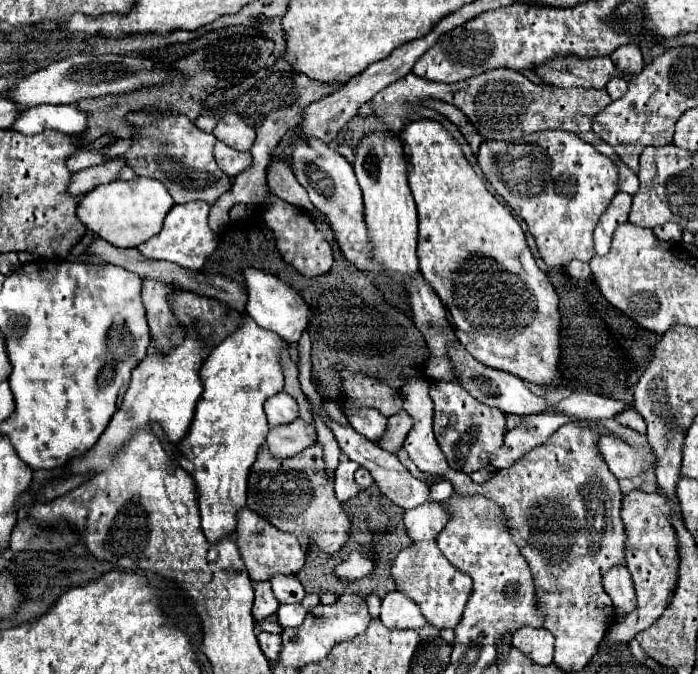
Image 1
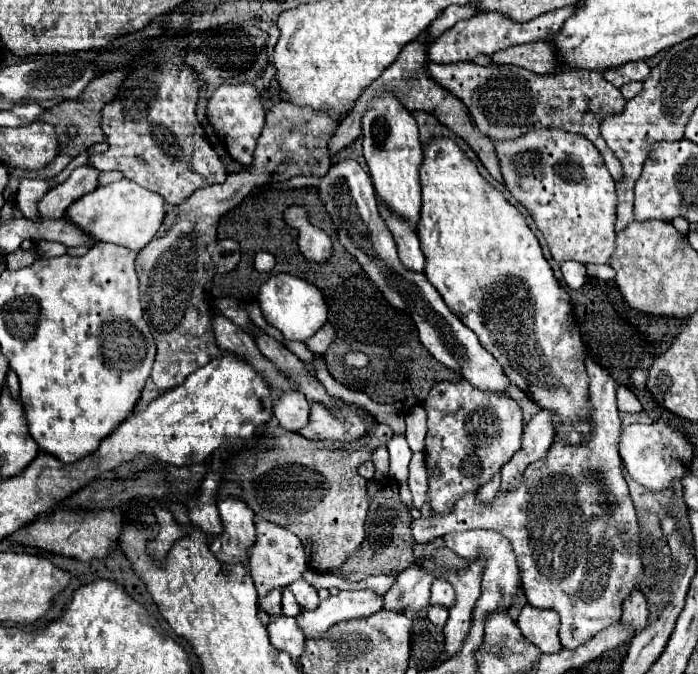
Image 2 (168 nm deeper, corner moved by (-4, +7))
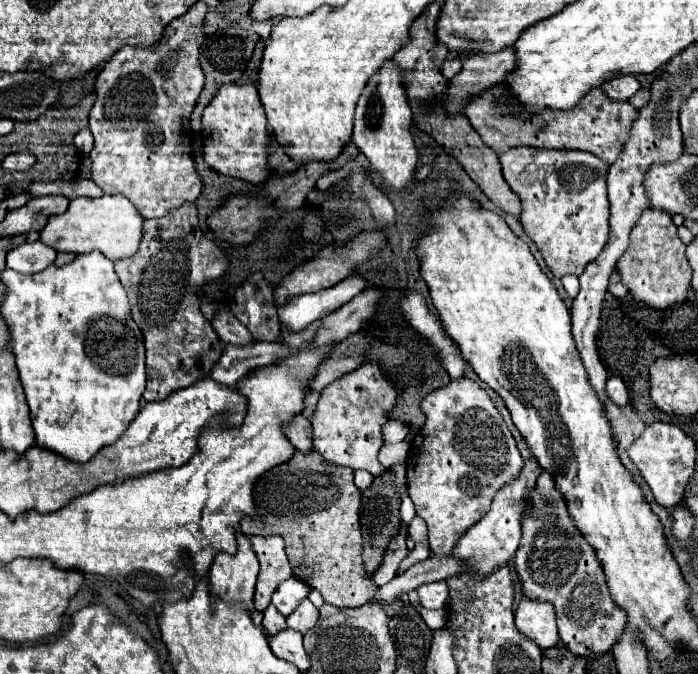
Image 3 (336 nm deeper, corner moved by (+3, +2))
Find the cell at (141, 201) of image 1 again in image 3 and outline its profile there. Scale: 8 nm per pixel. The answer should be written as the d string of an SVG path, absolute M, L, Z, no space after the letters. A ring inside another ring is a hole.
M104 194L100 198L74 198L64 214L52 216L46 228L40 232L40 240L52 246L56 252L86 254L100 250L110 260L134 256L142 242L144 216L122 194Z

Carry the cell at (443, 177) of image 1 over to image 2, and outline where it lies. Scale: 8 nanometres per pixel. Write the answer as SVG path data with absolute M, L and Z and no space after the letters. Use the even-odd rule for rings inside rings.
M447 137L433 139L425 147L421 165L423 205L417 227L421 251L425 255L425 277L437 287L447 307L479 337L479 343L499 361L511 385L525 391L541 409L559 415L555 439L571 445L587 441L591 433L591 401L587 399L587 371L583 341L575 331L573 307L567 291L553 277L553 269L543 257L541 245L527 227L525 217L495 187L491 187L475 163Z

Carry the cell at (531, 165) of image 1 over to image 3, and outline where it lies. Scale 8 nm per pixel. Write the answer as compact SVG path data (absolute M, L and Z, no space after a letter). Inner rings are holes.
M516 146L504 152L500 164L504 180L522 202L520 224L538 246L546 266L556 278L562 278L564 274L580 276L584 268L600 256L600 250L608 242L608 164L596 160L590 152L526 146Z

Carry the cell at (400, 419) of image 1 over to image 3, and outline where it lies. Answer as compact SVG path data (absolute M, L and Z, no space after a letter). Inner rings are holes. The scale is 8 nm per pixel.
M296 450L294 456L292 456L288 462L284 462L284 464L280 464L280 466L274 466L272 470L268 470L266 474L262 474L262 476L258 478L256 490L254 490L256 518L244 516L244 518L240 520L240 530L242 530L244 534L248 534L248 536L252 536L252 534L260 534L260 536L278 534L278 536L282 536L284 542L286 542L286 548L288 548L288 550L286 550L286 556L288 556L288 560L290 560L290 566L292 566L294 576L300 578L300 580L304 580L306 584L310 584L314 590L318 590L318 592L324 596L324 600L326 600L328 604L340 606L340 608L354 608L354 606L364 604L364 602L368 600L368 596L372 596L372 592L376 592L376 588L378 588L378 586L372 584L372 580L368 578L368 574L364 572L364 566L362 566L362 556L360 556L360 552L362 552L362 534L360 534L360 516L358 516L358 514L360 514L360 490L356 488L352 476L354 476L354 470L352 470L352 468L334 466L332 462L326 462L316 450L310 450L308 454Z

